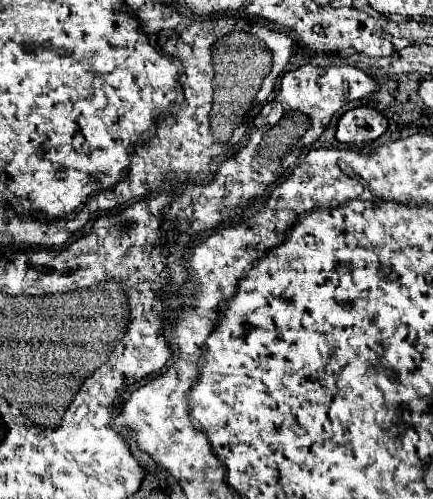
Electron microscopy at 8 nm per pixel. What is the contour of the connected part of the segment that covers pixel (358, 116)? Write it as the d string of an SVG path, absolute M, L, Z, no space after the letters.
M357 107L347 111L337 125L337 139L349 145L373 143L387 131L387 119L371 107Z

